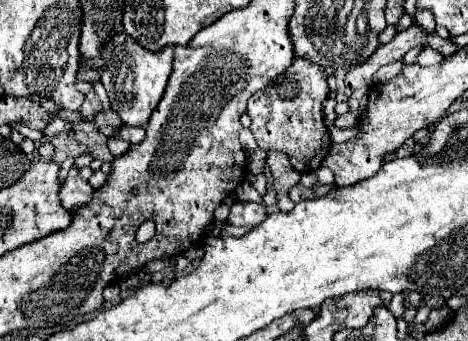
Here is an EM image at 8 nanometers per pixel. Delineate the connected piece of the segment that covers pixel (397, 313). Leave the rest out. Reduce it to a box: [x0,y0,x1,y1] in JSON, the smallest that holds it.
[387,293,405,318]

